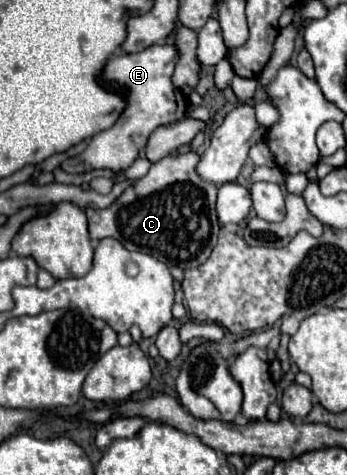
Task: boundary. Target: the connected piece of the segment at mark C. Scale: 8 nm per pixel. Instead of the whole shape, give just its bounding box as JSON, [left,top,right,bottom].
[87,151,219,269]

